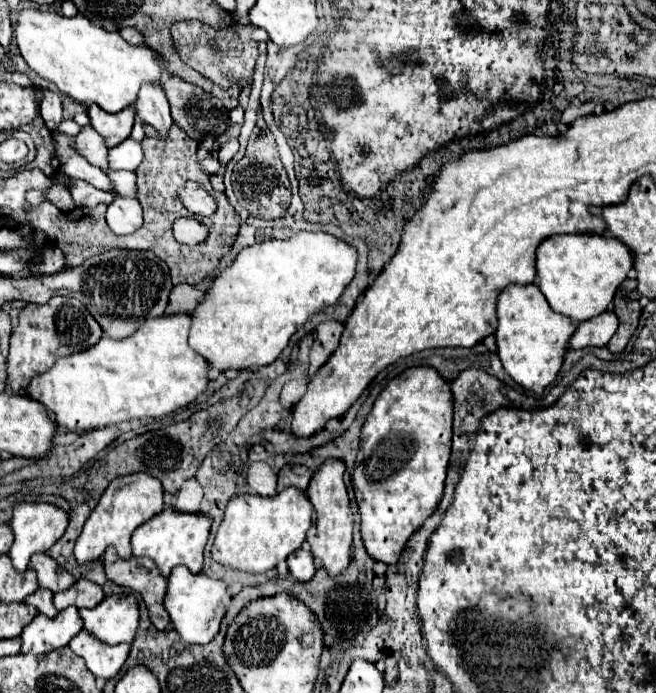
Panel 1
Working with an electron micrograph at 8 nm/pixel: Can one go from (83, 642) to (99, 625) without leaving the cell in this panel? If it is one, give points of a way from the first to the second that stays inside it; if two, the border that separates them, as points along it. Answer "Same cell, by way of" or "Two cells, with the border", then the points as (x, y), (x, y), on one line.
Two cells, with the border (83, 628), (104, 641), (104, 643), (109, 643), (110, 645), (117, 645), (118, 643), (131, 644)

